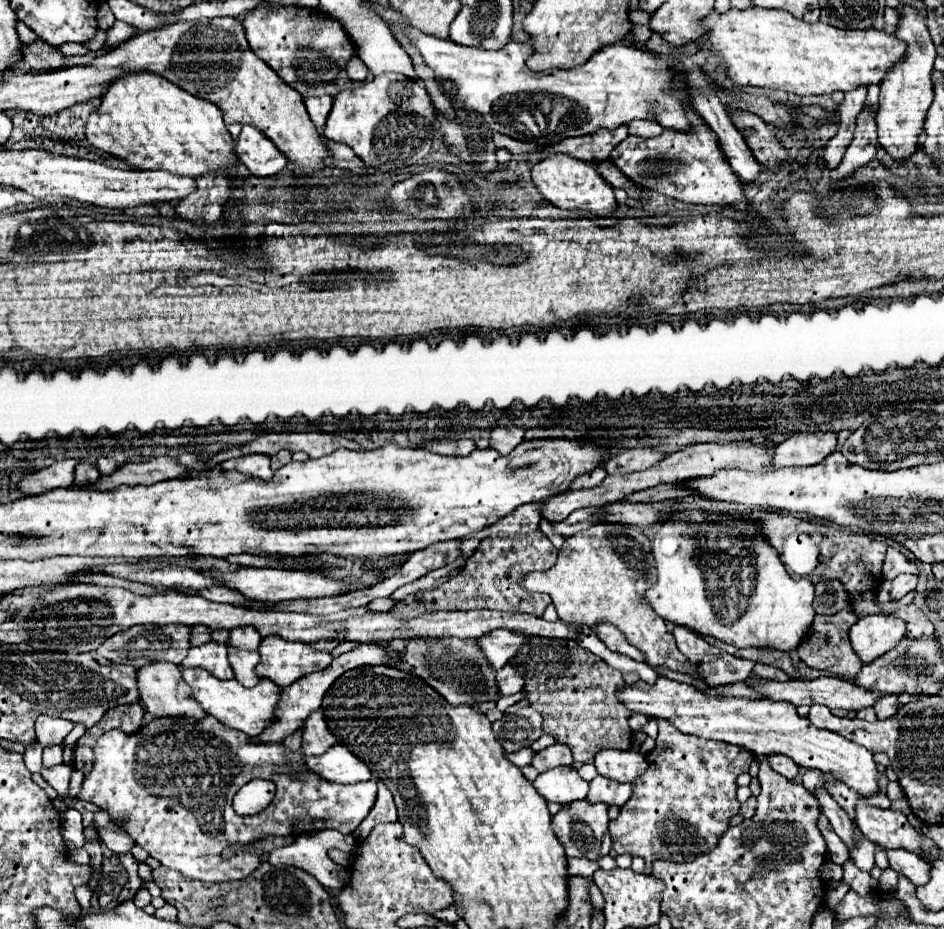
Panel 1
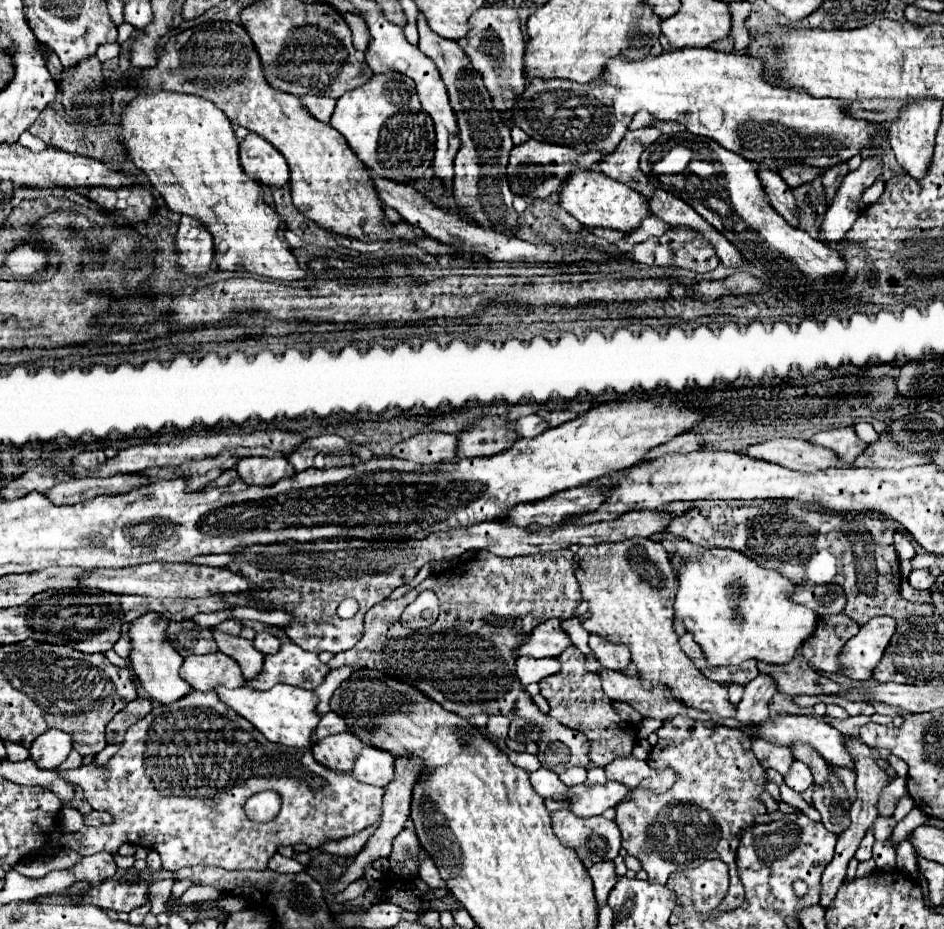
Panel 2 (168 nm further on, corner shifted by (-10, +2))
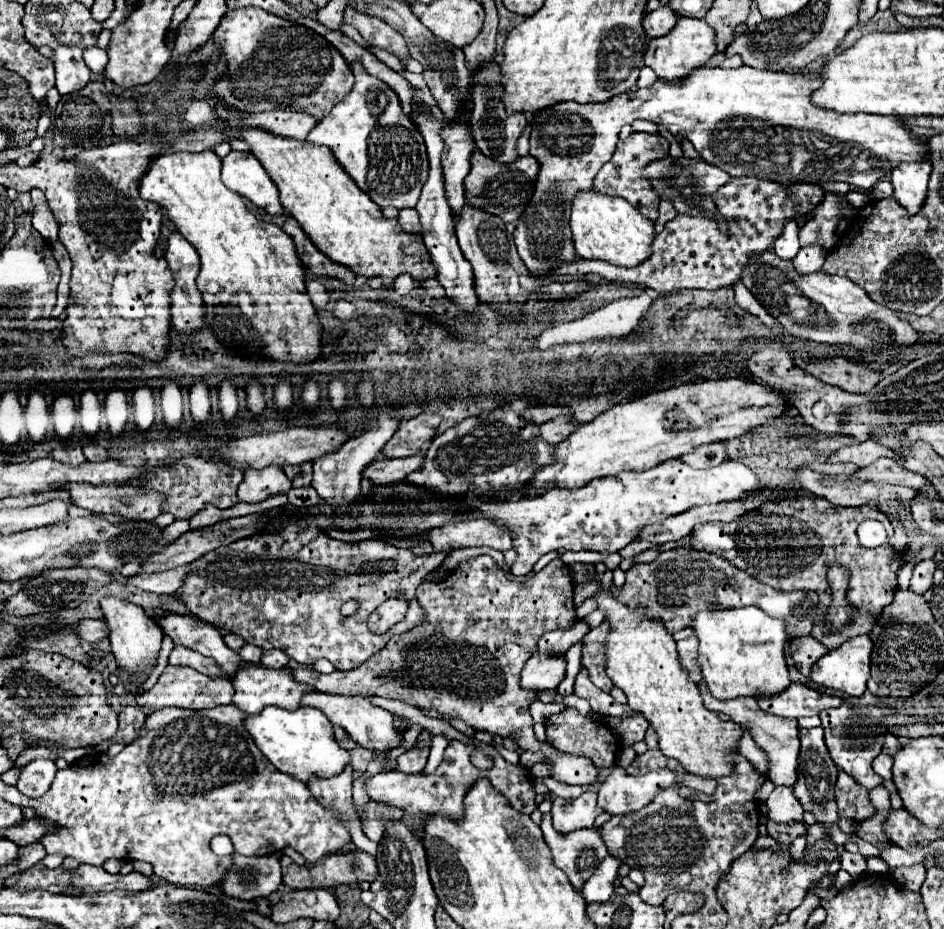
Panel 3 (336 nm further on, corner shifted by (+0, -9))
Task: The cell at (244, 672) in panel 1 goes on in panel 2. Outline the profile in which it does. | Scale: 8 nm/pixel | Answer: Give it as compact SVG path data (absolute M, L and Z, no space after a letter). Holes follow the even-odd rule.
M214 632L214 640L218 642L218 650L228 654L230 658L234 658L240 668L242 668L242 674L246 680L252 680L256 678L258 670L262 670L262 664L264 664L264 656L252 646L250 640L246 638L240 638L240 636L230 636L230 634L222 634L222 632Z

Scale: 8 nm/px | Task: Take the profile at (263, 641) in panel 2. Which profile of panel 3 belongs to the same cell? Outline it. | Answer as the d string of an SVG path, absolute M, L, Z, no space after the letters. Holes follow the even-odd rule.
M270 649L270 651L264 651L264 657L260 663L264 667L270 667L270 669L282 669L290 663L290 657L278 649Z

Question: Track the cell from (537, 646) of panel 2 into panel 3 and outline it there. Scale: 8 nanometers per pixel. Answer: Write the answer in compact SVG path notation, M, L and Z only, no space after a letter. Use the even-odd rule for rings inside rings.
M578 619L574 625L570 625L568 629L558 629L558 631L550 631L544 633L538 649L540 651L552 651L552 653L566 653L572 645L580 643L580 639L590 631L588 623L584 619Z

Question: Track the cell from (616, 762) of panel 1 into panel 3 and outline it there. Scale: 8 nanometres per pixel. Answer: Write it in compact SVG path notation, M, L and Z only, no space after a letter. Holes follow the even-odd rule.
M616 765L598 791L598 807L610 815L628 815L646 807L660 789L670 785L676 785L676 773L670 769L632 777Z

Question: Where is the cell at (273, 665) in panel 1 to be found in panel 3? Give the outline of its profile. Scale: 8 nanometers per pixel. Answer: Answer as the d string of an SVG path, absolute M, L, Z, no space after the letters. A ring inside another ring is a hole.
M254 667L254 669L240 669L234 677L232 677L232 685L236 689L234 693L234 705L248 713L248 715L258 715L262 713L264 707L274 705L280 709L298 709L298 703L302 699L304 693L310 693L310 685L302 685L298 681L294 681L292 671L286 669L262 669L262 667Z

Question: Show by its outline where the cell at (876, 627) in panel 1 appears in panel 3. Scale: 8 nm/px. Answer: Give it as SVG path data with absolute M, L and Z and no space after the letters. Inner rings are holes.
M858 635L844 641L838 649L828 651L812 667L812 681L822 687L840 689L848 695L860 697L870 679L870 651L868 635Z

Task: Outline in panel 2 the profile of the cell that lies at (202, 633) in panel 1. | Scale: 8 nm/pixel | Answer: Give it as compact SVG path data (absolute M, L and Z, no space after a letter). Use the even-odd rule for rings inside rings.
M224 620L222 624L214 626L214 630L216 630L216 632L234 634L234 636L238 636L238 634L240 634L240 628L242 628L242 622L238 622L238 620Z

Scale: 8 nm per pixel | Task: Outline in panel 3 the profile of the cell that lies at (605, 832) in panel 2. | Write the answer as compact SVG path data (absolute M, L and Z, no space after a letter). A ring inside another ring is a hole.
M551 813L542 817L542 833L552 849L554 863L560 867L576 891L594 875L600 861L608 855L606 845L594 829L580 829L568 835L558 835L552 827Z

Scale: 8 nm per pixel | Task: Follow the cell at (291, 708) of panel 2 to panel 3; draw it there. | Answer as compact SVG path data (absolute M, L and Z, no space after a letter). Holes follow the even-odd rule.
M266 707L260 715L250 715L244 725L264 757L280 773L286 773L302 783L308 783L310 777L334 777L342 773L352 761L350 753L336 743L334 725L330 719L314 707L300 707L296 711Z

